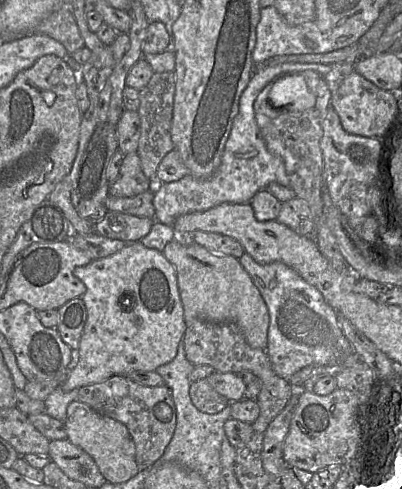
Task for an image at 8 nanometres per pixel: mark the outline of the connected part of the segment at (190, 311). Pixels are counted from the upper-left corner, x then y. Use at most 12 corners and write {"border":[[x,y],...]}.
{"border":[[167,243],[185,322],[266,350],[268,309],[237,258]]}

